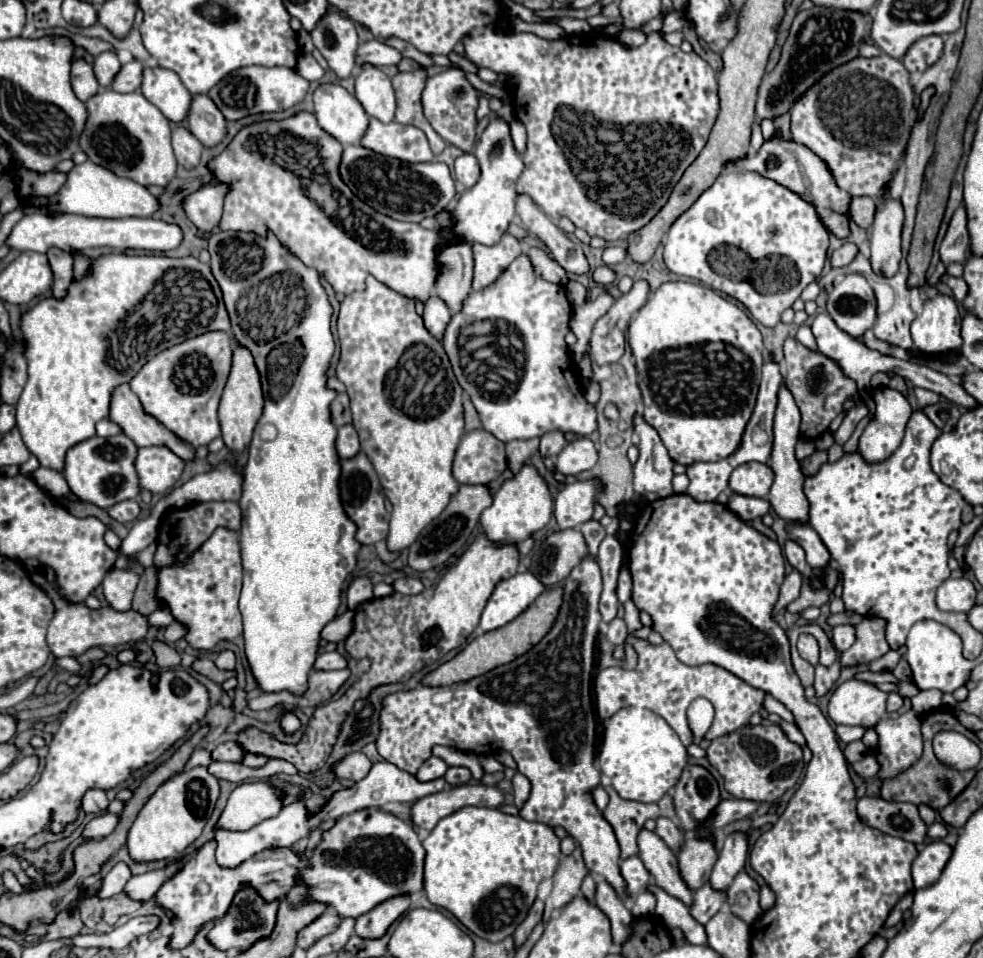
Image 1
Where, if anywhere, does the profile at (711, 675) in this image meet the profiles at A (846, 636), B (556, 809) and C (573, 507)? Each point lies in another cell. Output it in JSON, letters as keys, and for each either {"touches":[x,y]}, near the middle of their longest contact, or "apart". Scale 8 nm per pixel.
{"A":"apart","B":{"touches":[593,679]},"C":"apart"}

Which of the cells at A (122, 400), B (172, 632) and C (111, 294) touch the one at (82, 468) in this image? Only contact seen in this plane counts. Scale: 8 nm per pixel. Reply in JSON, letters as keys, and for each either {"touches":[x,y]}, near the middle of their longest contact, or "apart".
{"A":{"touches":[130,439]},"B":"apart","C":{"touches":[74,445]}}

